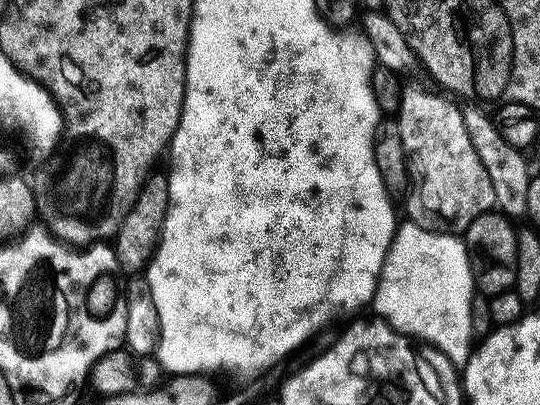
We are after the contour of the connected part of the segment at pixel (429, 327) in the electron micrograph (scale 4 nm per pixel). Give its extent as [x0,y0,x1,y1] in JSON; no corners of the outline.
[375,221,474,367]

